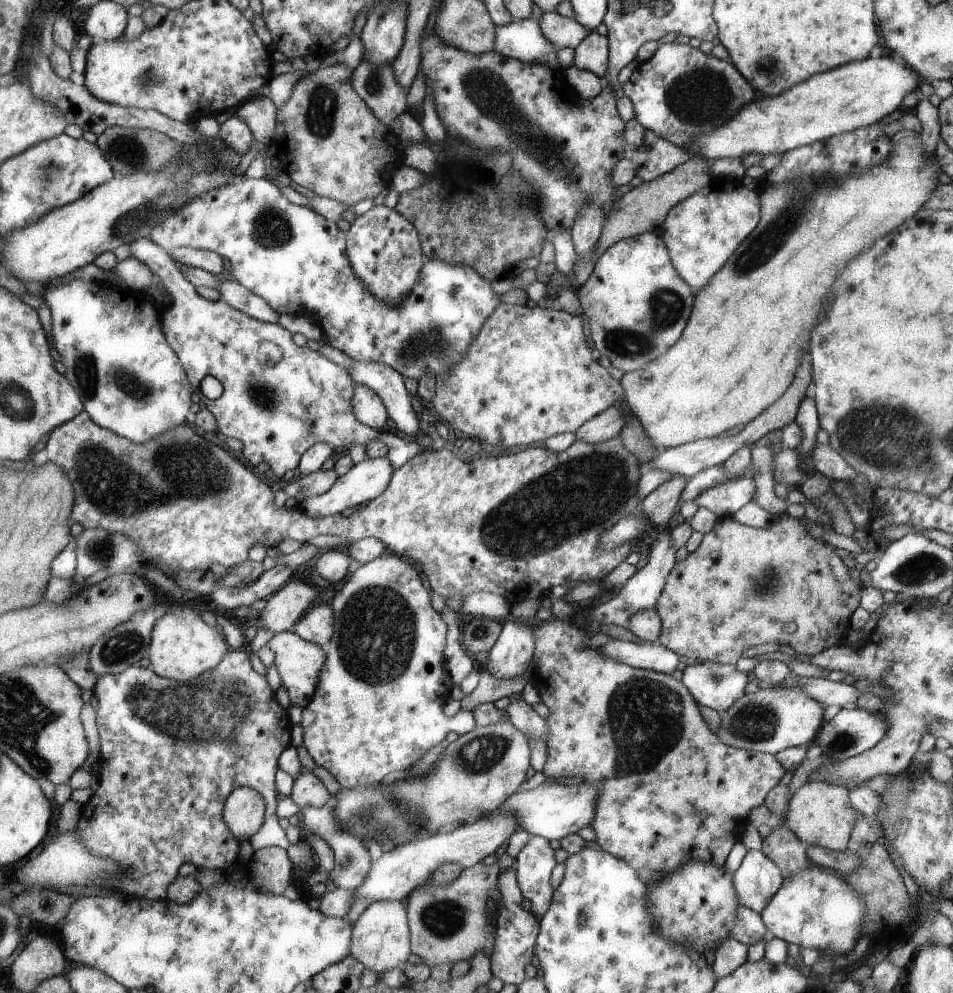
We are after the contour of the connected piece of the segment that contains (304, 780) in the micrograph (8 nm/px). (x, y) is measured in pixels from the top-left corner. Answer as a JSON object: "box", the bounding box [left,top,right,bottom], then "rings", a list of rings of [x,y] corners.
{"box":[290,770,331,809],"rings":[[[303,770],[301,773],[294,781],[290,798],[299,807],[321,809],[330,800],[331,794],[313,771]]]}

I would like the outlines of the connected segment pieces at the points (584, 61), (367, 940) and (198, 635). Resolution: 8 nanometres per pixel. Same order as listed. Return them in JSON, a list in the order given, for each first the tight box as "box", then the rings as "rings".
[{"box":[574,31,609,79],"rings":[[[596,31],[588,36],[575,48],[574,65],[579,69],[593,72],[601,79],[606,76],[609,63],[609,38]]]},{"box":[352,901,411,975],"rings":[[[374,901],[368,905],[353,926],[352,953],[366,969],[378,975],[402,967],[411,954],[411,934],[409,931],[407,906],[400,901]]]},{"box":[146,608,228,682],"rings":[[[192,608],[164,613],[153,626],[152,640],[146,656],[150,660],[148,669],[167,679],[188,682],[213,669],[224,658],[228,646],[222,633],[214,626],[208,626]]]}]

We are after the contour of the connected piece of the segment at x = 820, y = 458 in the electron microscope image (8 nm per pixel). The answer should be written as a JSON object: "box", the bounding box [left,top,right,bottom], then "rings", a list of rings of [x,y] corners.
{"box":[810,445,858,481],"rings":[[[816,445],[810,458],[813,460],[814,470],[827,476],[831,481],[850,481],[858,476],[856,469],[852,468],[830,445]]]}

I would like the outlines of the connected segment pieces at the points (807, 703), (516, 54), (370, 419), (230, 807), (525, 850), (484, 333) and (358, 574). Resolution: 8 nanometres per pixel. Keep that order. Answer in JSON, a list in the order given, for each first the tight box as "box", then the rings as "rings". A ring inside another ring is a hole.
[{"box":[716,683,830,755],"rings":[[[777,683],[754,693],[744,693],[728,710],[719,713],[721,721],[716,734],[728,746],[775,755],[785,748],[814,741],[830,711],[798,685]]]},{"box":[494,18,562,71],"rings":[[[532,18],[497,27],[494,51],[531,65],[545,65],[552,71],[562,68],[556,59],[557,49],[544,36],[539,21]]]},{"box":[353,385,389,431],"rings":[[[357,385],[353,396],[353,413],[371,429],[380,431],[389,417],[388,408],[380,395],[366,385]]]},{"box":[224,787,267,844],"rings":[[[238,787],[233,790],[232,795],[225,802],[224,819],[239,844],[242,841],[253,843],[256,837],[260,837],[261,826],[264,825],[267,809],[266,798],[257,790],[250,787]]]},{"box":[514,835,557,917],"rings":[[[531,835],[514,858],[517,881],[525,902],[537,917],[541,917],[546,914],[553,900],[554,888],[550,885],[550,874],[557,864],[554,849],[548,839]]]},{"box":[430,303,624,449],"rings":[[[502,303],[482,325],[462,362],[448,373],[437,376],[430,404],[446,422],[450,422],[451,430],[457,428],[471,436],[471,441],[479,440],[490,449],[491,444],[500,444],[504,448],[542,445],[550,436],[576,432],[585,422],[624,398],[622,382],[608,374],[608,370],[592,358],[581,316],[532,304]]]},{"box":[301,548,478,790],"rings":[[[388,548],[380,555],[358,568],[350,576],[350,580],[339,592],[336,592],[332,600],[332,610],[334,611],[334,632],[332,638],[324,645],[326,660],[322,667],[320,680],[317,684],[316,693],[313,694],[313,700],[303,710],[303,719],[301,725],[304,729],[303,744],[306,746],[310,756],[315,760],[317,766],[326,768],[336,780],[341,784],[342,790],[369,787],[370,785],[380,784],[388,777],[392,777],[392,772],[400,772],[414,766],[417,760],[420,760],[426,752],[433,749],[434,745],[440,744],[440,740],[446,738],[450,730],[454,730],[458,735],[465,735],[474,730],[478,724],[472,711],[459,711],[453,718],[446,718],[442,708],[446,704],[446,698],[450,694],[453,686],[448,670],[444,668],[444,646],[446,646],[446,622],[442,616],[432,608],[430,604],[430,592],[424,588],[420,574],[416,568],[408,564],[408,560],[399,557],[398,554],[389,551]]]}]

